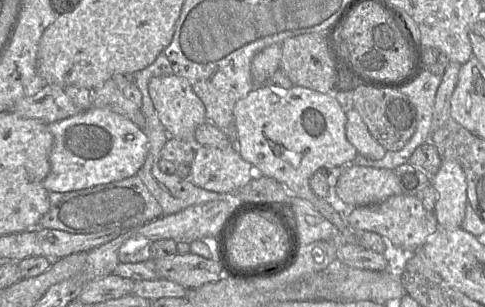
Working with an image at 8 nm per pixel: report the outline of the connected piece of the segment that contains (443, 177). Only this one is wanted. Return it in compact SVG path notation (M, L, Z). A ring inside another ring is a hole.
M443 160L431 183L438 192L434 212L438 223L450 230L461 229L468 201L462 167L455 160Z

